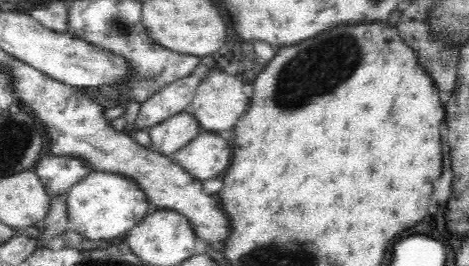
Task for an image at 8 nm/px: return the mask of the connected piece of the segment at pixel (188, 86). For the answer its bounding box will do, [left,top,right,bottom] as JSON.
[134,75,200,131]

